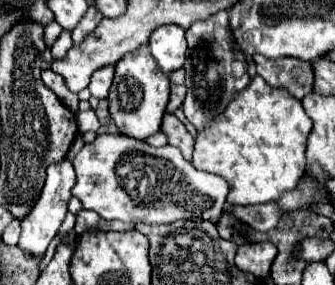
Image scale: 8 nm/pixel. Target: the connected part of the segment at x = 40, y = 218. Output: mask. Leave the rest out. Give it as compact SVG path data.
M62 159L60 163L54 163L54 165L48 165L46 169L46 183L42 187L42 195L38 197L38 201L34 203L34 209L30 209L30 213L20 221L20 227L22 227L22 233L20 233L20 241L18 245L30 253L30 255L36 255L36 257L42 257L50 245L50 241L54 239L56 231L60 229L66 213L68 213L68 201L70 201L70 189L74 187L76 183L76 173L72 169L72 163L70 159Z

